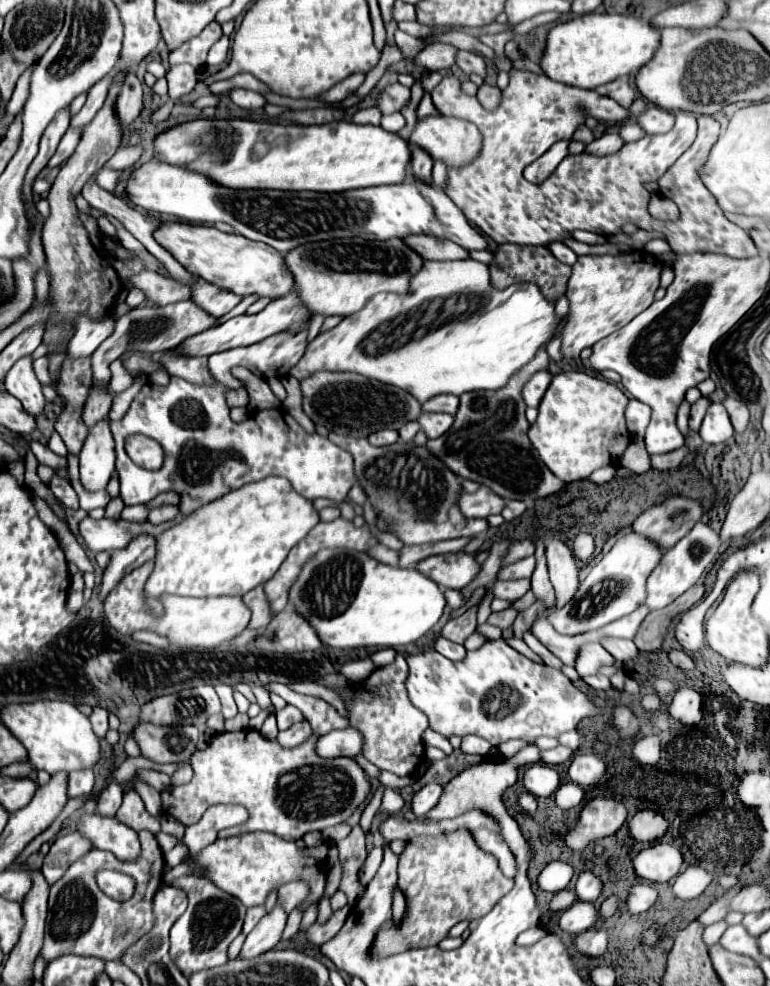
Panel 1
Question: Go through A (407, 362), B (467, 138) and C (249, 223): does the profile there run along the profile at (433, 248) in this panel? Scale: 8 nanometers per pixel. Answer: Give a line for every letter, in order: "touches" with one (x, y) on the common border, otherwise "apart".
A: touches (446, 260)
B: apart
C: touches (439, 238)

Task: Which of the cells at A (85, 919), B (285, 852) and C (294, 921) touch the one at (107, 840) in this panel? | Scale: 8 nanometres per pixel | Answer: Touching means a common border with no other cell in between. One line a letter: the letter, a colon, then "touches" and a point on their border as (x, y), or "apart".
A: touches (117, 856)
B: apart
C: apart

